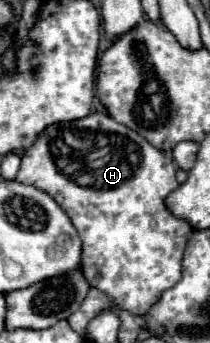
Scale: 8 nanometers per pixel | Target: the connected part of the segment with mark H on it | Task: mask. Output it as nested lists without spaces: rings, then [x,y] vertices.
[[[94,112],[86,118],[46,128],[34,146],[22,152],[22,166],[16,180],[44,190],[70,216],[82,240],[82,272],[86,280],[90,286],[106,292],[120,308],[134,316],[144,316],[160,300],[162,292],[182,278],[180,262],[194,230],[166,206],[168,194],[180,186],[176,182],[174,160],[108,114]]]

